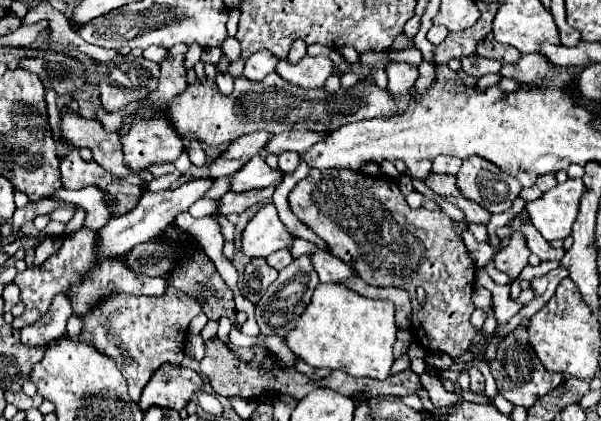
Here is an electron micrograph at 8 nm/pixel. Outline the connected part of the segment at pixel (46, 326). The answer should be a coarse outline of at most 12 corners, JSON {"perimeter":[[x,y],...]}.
{"perimeter":[[55,295],[47,313],[21,329],[25,345],[39,347],[65,335],[71,299]]}

